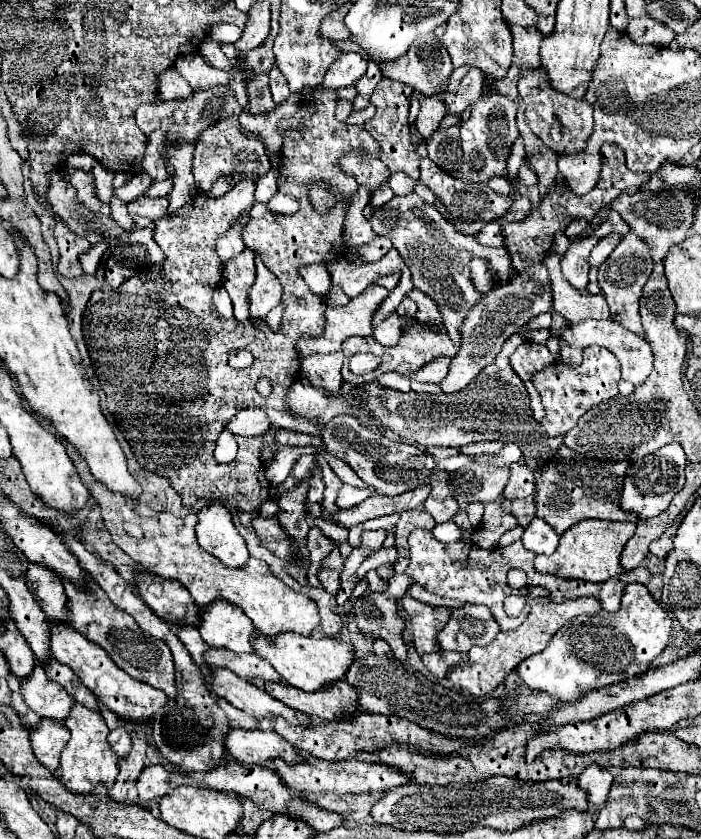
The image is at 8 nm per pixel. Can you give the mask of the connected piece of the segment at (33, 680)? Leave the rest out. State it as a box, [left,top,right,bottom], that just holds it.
[19,667,75,721]

